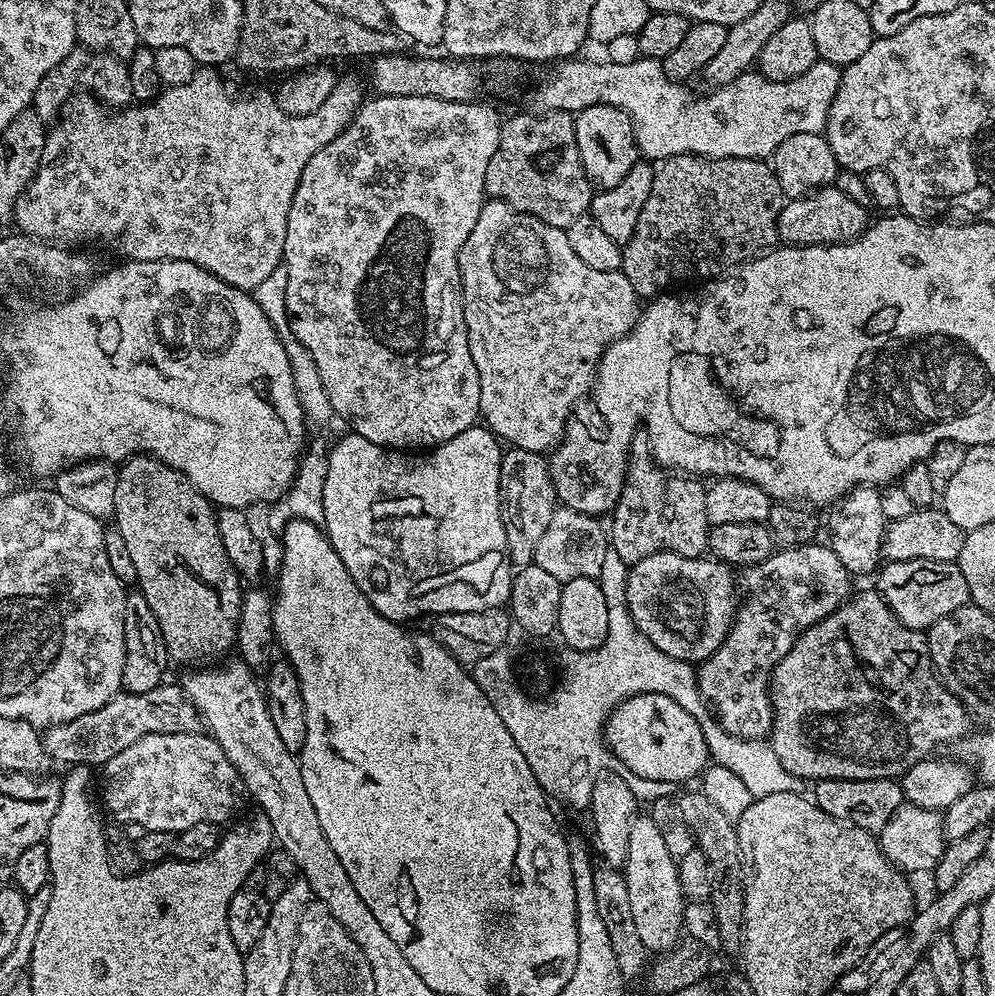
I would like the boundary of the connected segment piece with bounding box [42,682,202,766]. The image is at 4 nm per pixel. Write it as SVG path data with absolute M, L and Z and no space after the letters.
M171 682L159 684L154 690L146 690L146 694L134 694L121 691L106 706L98 706L98 710L90 710L90 714L82 714L82 718L74 718L70 722L54 724L50 728L43 729L42 739L49 757L63 766L75 766L86 764L89 766L103 766L114 758L114 754L122 754L126 746L134 746L138 738L146 738L146 734L182 734L183 732L201 731L200 716L196 713L196 707L184 696L183 687L176 688Z

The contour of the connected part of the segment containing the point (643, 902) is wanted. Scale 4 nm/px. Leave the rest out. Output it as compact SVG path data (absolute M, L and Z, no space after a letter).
M637 815L630 826L630 840L626 845L626 862L622 871L626 891L630 894L630 914L634 917L638 935L642 937L642 946L646 946L652 954L671 951L682 936L686 897L678 882L677 863L670 850L666 850L662 830L658 830L651 815Z

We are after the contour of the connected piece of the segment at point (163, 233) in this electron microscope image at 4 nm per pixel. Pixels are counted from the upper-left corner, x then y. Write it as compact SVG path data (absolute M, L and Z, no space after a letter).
M212 66L197 67L190 82L179 84L173 88L165 87L151 102L140 102L135 106L125 106L119 110L109 110L91 94L74 94L62 107L56 129L49 131L44 137L44 159L36 176L28 183L28 188L12 207L11 219L21 233L33 236L45 242L68 242L64 240L89 240L92 244L113 244L124 260L181 260L192 262L202 270L214 274L222 282L252 292L266 279L273 270L284 262L286 246L286 218L290 214L290 202L294 202L294 190L298 190L298 182L302 178L302 170L306 170L306 162L322 150L344 127L356 117L360 109L362 95L360 84L356 80L341 79L336 89L314 110L314 114L291 116L278 106L275 95L271 91L260 88L249 96L235 96L228 89L228 84L219 76Z

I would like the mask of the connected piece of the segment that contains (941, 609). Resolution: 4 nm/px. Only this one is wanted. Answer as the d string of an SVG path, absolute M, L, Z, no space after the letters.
M893 560L879 569L875 580L880 597L890 606L892 613L908 628L917 630L931 628L938 618L946 618L946 614L958 610L970 600L959 563L950 560Z

